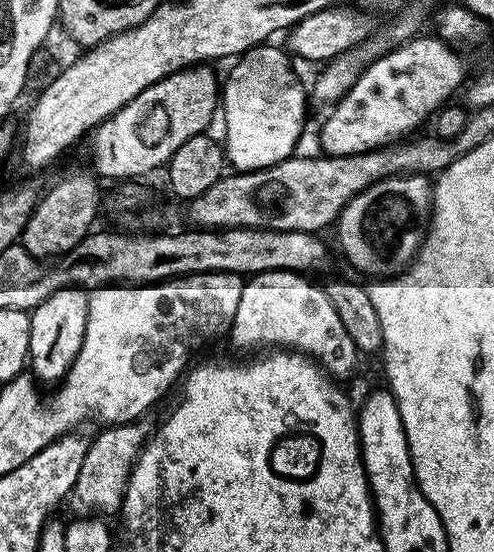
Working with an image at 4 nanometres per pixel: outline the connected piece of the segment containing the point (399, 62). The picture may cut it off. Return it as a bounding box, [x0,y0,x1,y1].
[320,34,465,156]

